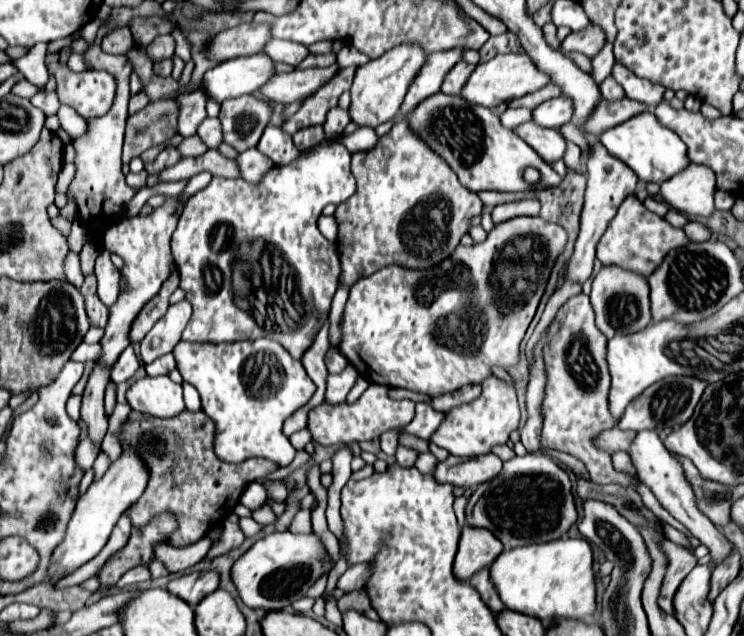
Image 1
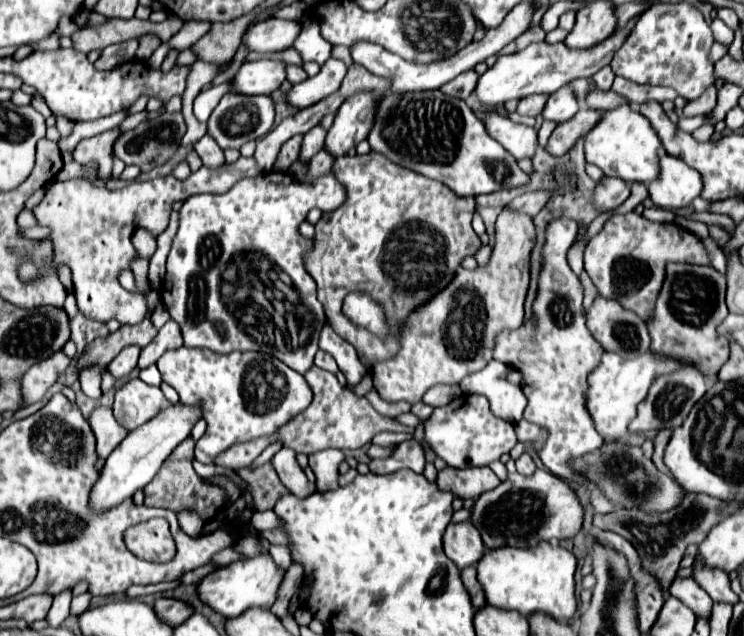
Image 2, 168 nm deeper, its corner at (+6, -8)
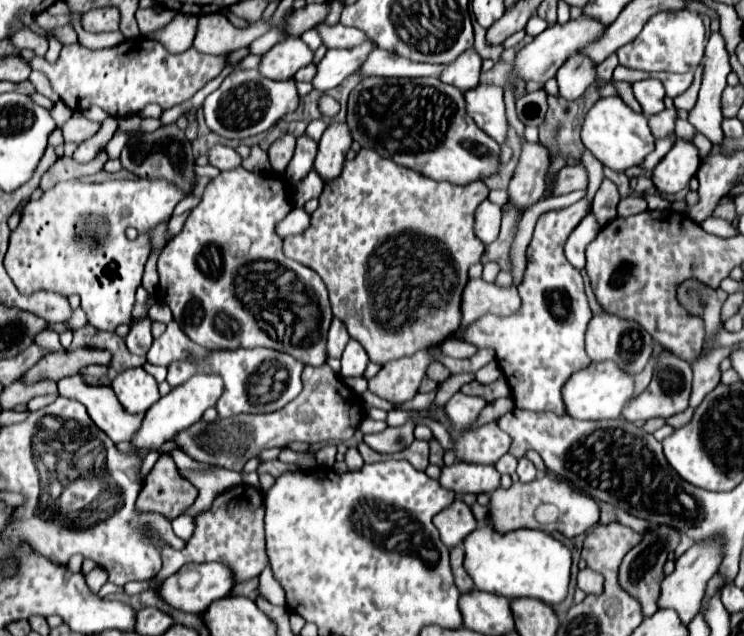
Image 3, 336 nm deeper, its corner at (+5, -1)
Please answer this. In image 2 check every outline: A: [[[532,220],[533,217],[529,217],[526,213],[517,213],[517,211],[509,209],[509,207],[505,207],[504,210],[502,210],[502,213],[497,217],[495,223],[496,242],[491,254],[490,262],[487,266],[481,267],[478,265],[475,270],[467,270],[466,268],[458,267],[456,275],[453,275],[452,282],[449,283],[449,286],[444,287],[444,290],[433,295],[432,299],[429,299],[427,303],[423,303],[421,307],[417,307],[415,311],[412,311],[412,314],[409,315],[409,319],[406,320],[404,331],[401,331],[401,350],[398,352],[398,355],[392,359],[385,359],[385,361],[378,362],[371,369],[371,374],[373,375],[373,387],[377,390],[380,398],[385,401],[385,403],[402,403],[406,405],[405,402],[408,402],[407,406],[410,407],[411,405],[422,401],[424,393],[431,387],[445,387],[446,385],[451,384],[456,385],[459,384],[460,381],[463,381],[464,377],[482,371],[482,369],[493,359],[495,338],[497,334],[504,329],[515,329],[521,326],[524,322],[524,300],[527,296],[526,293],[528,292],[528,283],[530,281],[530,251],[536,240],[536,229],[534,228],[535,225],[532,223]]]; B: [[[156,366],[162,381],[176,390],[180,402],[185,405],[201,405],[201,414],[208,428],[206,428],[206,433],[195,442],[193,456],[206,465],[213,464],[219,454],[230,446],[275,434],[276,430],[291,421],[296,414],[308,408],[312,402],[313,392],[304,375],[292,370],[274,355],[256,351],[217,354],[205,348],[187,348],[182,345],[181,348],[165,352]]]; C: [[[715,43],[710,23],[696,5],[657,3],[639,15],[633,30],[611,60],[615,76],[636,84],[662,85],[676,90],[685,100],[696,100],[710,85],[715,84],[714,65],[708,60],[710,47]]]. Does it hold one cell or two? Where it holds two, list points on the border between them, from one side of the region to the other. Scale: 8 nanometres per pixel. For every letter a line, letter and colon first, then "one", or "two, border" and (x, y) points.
A: one
B: one
C: one

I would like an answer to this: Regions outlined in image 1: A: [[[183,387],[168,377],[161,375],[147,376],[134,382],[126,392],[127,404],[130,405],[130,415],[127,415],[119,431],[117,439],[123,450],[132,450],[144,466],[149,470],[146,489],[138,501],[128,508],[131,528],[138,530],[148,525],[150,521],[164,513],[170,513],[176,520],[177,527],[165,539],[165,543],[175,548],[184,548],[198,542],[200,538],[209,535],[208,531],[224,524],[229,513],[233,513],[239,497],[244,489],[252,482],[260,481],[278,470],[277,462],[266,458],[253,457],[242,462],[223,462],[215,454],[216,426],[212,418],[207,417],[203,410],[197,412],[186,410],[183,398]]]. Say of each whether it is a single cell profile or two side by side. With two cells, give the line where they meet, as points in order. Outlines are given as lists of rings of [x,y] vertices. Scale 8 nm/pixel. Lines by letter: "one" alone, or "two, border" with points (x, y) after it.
A: two, border (131, 410), (139, 410), (158, 417), (172, 417), (185, 410)

